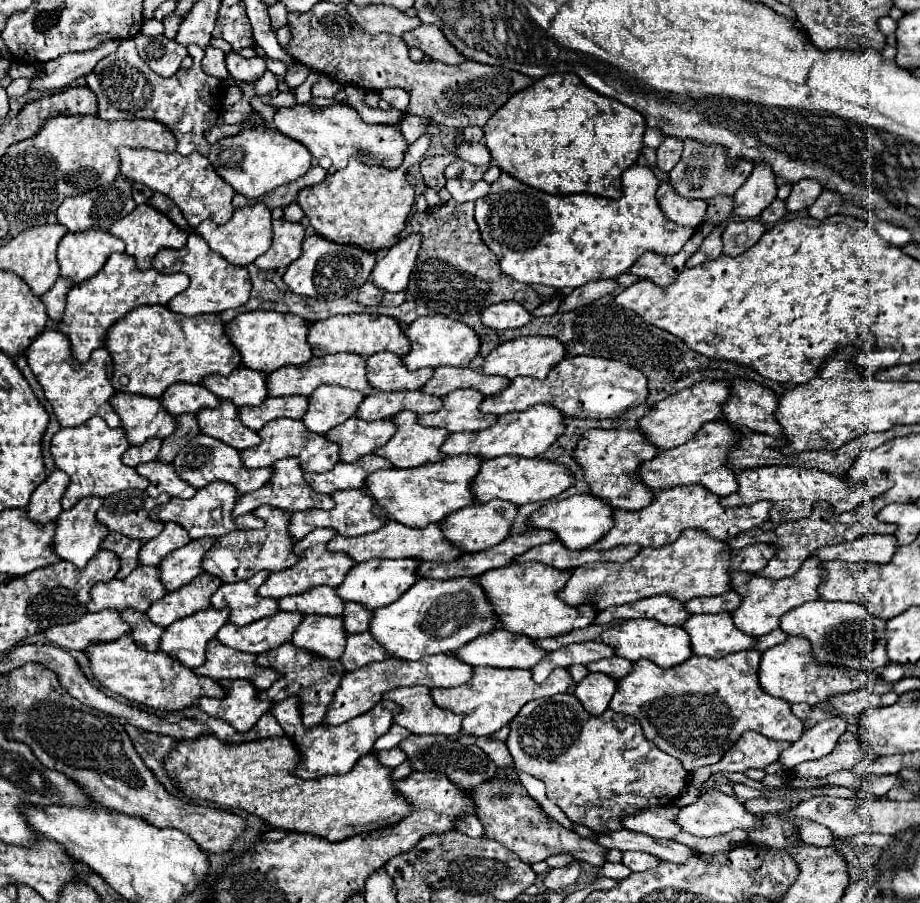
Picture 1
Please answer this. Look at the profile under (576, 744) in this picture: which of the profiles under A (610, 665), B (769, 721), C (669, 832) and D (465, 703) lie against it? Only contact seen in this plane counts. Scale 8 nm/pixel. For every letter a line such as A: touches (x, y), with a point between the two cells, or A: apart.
A: apart
B: touches (648, 738)
C: touches (640, 810)
D: touches (539, 698)

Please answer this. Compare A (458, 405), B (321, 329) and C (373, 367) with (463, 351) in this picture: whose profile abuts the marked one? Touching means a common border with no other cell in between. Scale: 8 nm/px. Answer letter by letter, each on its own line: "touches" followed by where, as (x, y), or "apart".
A: apart
B: touches (408, 342)
C: touches (414, 370)

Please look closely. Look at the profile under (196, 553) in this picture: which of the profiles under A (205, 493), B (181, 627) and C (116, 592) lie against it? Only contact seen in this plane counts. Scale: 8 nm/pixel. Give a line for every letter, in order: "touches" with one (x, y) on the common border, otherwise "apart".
A: touches (204, 537)
B: apart
C: touches (160, 580)

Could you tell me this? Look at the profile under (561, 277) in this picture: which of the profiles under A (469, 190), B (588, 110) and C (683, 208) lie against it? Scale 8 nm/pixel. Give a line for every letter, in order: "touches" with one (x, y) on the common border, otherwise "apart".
A: touches (485, 196)
B: touches (572, 193)
C: touches (664, 213)

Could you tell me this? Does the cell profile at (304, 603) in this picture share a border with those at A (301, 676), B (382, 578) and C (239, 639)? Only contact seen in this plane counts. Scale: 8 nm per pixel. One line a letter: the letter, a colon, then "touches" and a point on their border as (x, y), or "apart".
A: apart
B: touches (338, 595)
C: touches (291, 611)

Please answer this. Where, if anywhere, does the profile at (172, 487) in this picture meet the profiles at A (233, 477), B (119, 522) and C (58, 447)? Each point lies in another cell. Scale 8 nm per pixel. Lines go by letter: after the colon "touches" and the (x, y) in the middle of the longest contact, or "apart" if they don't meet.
A: touches (181, 478)
B: touches (157, 496)
C: touches (142, 477)

